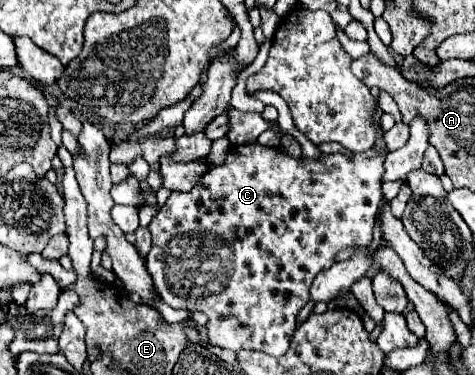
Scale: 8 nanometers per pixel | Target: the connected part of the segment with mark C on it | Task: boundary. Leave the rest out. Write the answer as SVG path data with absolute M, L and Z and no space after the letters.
M259 142L245 144L245 146L231 146L229 152L227 152L225 162L219 164L219 166L211 166L211 168L201 176L199 184L197 184L193 190L189 190L189 192L171 192L169 200L165 202L165 206L157 212L157 216L155 216L155 218L151 220L151 224L149 224L149 232L151 232L153 242L151 242L151 250L149 250L149 254L145 256L145 266L149 268L149 274L153 276L153 284L155 284L157 292L159 292L161 300L167 302L171 308L187 310L187 312L191 312L191 314L193 314L193 312L203 312L203 314L209 318L209 322L207 322L207 338L209 338L209 344L217 344L217 346L227 348L227 350L233 350L233 352L239 352L239 350L243 350L243 348L249 348L249 350L261 350L261 352L267 352L267 354L271 354L271 356L281 356L281 354L285 354L287 348L289 348L289 340L291 340L291 336L293 336L293 332L295 332L295 316L297 316L299 310L309 302L309 286L311 286L313 278L317 276L317 272L329 268L329 266L335 262L335 256L337 256L339 250L343 250L343 248L347 248L347 246L369 246L369 242L371 242L371 234L373 234L373 226L375 226L375 214L377 214L377 210L379 210L379 204L383 202L383 192L381 192L383 158L385 158L385 152L377 154L377 152L373 152L373 150L367 150L367 152L361 152L361 154L323 154L323 156L319 156L317 160L311 160L311 158L293 158L293 156L285 154L283 150L279 150L279 148L261 146Z

